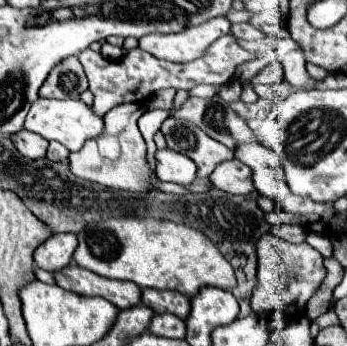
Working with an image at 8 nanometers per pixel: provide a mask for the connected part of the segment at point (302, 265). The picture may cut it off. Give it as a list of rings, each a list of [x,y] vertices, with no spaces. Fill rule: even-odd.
[[[266,233],[256,243],[256,257],[258,257],[258,271],[256,271],[256,287],[252,291],[252,311],[256,315],[272,317],[272,319],[296,319],[304,315],[308,299],[314,295],[316,287],[326,275],[322,255],[312,249],[308,243],[284,243],[272,233]],[[282,269],[294,271],[298,277],[288,277]]]

